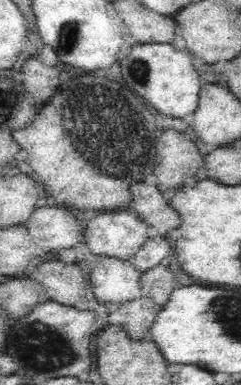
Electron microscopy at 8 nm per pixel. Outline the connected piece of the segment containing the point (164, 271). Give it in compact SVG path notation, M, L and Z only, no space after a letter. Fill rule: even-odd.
M166 263L155 265L141 274L139 279L144 296L161 306L169 300L176 287L180 287L176 277L172 275L172 271L164 265Z

